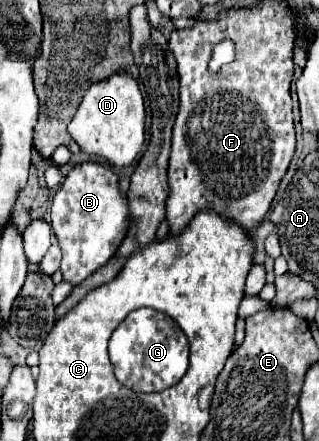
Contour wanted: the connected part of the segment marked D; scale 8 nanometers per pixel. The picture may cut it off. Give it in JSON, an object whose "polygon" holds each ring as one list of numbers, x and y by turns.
{"polygon":[[113,73,93,83,67,125,67,131,81,151,103,157,113,167,131,165,145,143,145,105,137,81,129,73]]}

